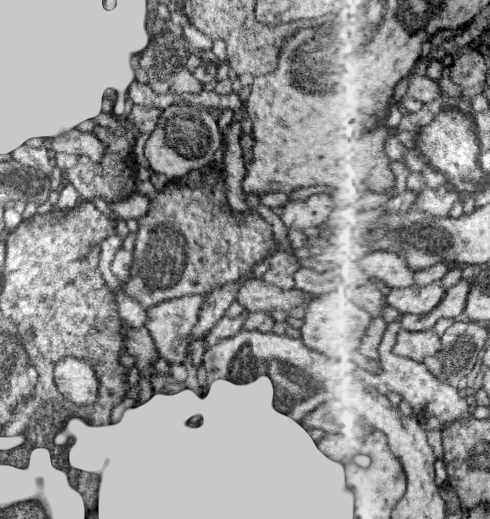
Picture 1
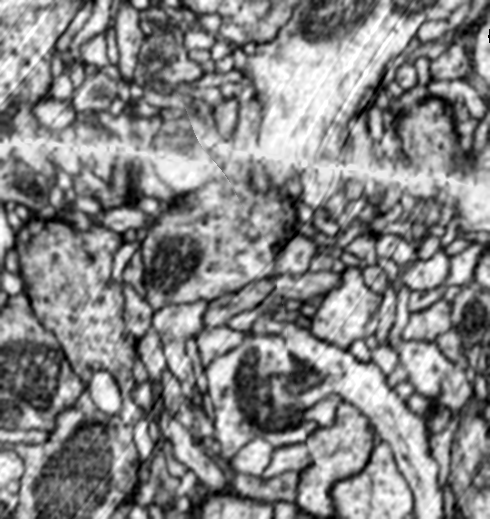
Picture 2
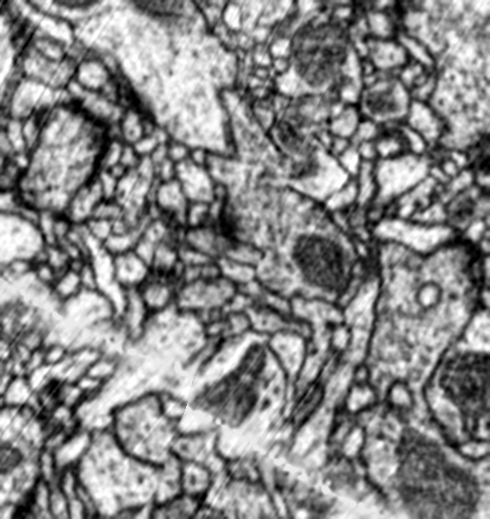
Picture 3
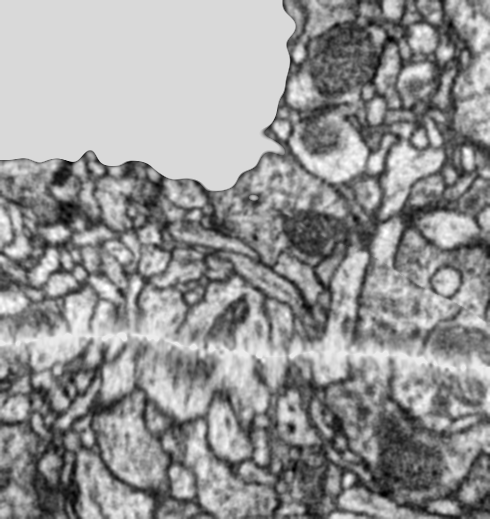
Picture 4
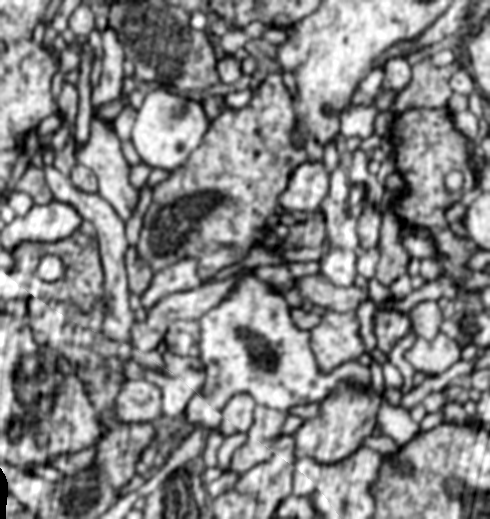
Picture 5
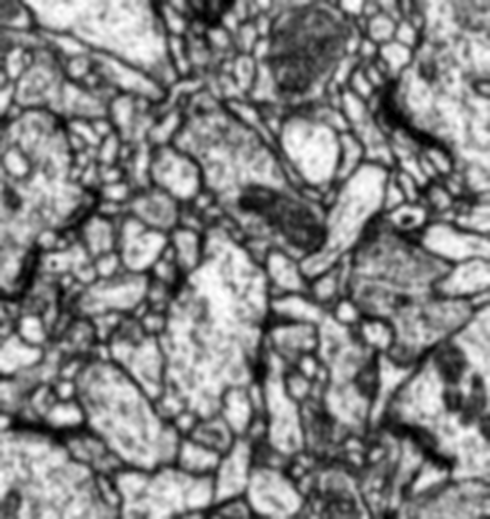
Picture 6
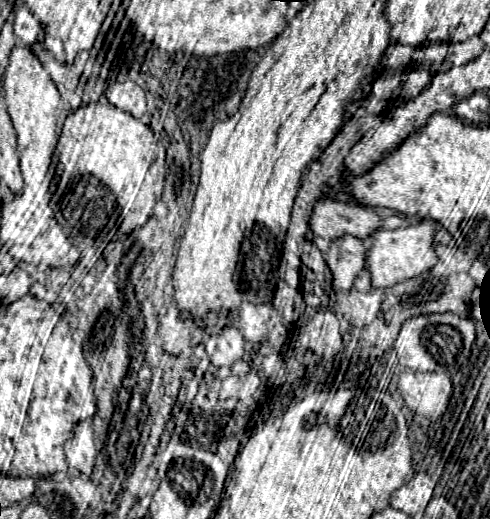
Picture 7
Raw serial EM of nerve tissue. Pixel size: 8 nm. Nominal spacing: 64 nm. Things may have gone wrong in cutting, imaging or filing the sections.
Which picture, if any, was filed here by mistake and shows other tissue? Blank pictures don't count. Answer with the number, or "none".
7

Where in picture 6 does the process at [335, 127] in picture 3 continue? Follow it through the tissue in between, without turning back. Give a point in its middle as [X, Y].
[350, 149]

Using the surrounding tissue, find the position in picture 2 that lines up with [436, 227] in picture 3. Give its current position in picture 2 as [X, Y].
[66, 211]

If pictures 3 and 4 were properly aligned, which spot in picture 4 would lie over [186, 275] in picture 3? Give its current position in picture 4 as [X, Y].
[171, 257]

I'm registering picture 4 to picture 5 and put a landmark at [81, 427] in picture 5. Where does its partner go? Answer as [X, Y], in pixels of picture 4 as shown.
[399, 394]

